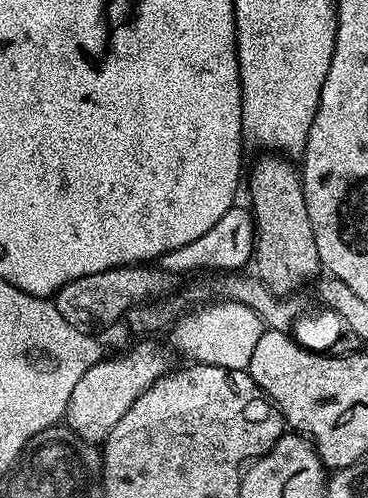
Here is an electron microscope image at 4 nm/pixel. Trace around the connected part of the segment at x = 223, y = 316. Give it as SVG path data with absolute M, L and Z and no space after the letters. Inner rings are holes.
M214 300L211 306L201 306L194 308L199 310L184 315L182 319L179 317L173 323L174 342L179 352L191 358L188 360L194 364L246 370L252 360L252 352L256 349L256 340L260 340L264 329L260 316L256 316L252 308L244 308L244 304L225 300Z

